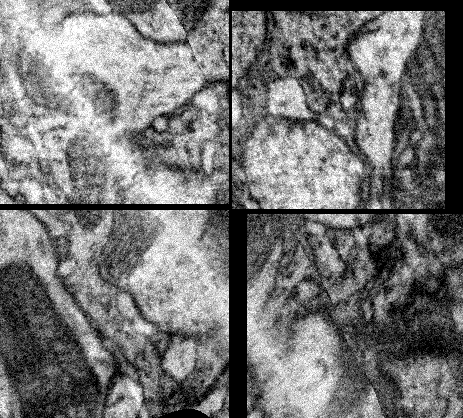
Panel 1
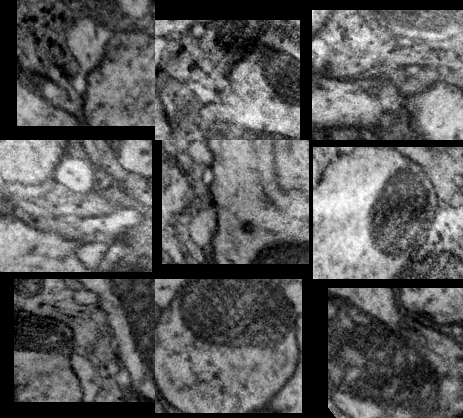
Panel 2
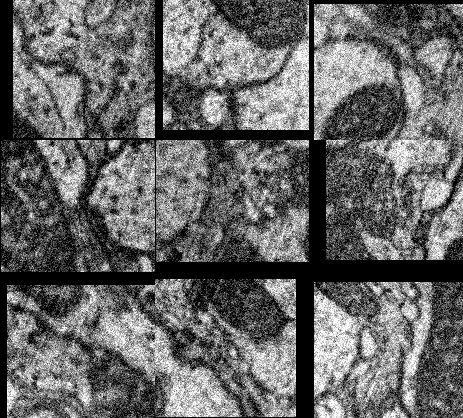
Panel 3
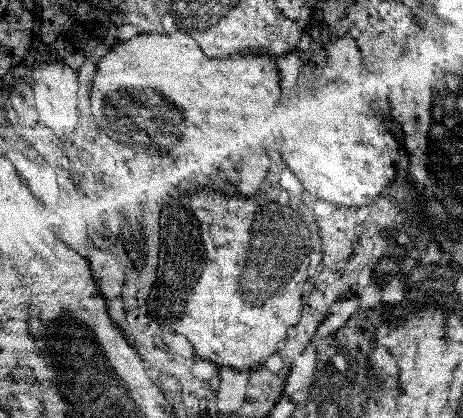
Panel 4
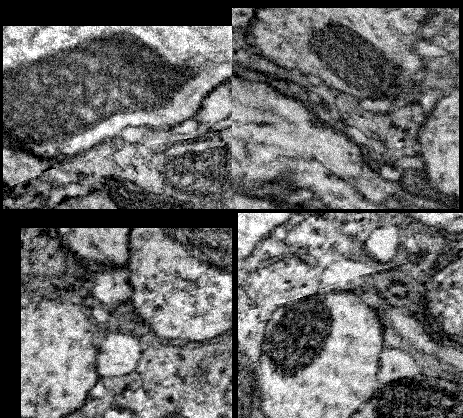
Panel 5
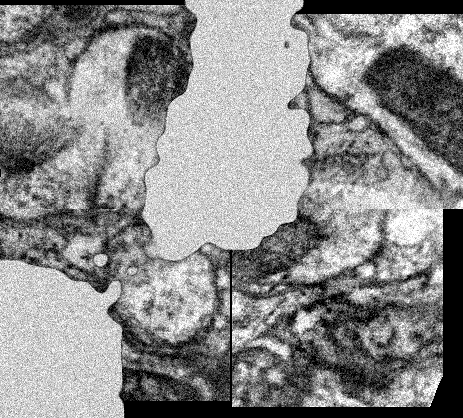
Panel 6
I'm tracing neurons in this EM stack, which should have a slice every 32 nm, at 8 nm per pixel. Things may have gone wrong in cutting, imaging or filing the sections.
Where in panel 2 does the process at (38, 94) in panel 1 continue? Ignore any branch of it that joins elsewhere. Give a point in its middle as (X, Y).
(370, 211)

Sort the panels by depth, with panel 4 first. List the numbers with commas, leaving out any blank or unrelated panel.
4, 6, 1, 2, 3, 5

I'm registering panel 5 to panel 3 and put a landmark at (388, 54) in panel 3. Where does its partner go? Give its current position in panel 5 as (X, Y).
(359, 299)

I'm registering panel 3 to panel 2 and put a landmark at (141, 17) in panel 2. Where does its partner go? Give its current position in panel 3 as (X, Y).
(208, 124)

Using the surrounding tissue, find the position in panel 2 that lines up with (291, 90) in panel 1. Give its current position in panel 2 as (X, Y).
(76, 37)

